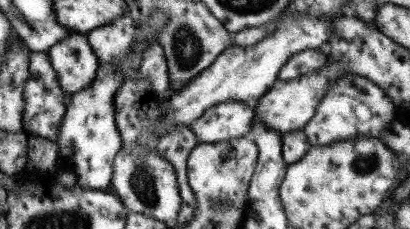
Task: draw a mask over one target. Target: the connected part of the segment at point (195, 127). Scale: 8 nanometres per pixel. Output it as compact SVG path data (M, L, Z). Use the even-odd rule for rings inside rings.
M229 99L205 109L192 123L191 130L197 135L198 142L217 143L247 136L254 117L253 103Z

